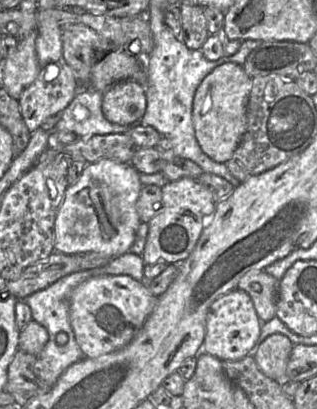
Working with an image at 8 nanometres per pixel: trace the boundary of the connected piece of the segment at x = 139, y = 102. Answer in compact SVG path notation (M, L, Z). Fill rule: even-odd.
M136 81L115 83L102 96L102 113L111 123L130 125L140 122L146 111L145 89Z

